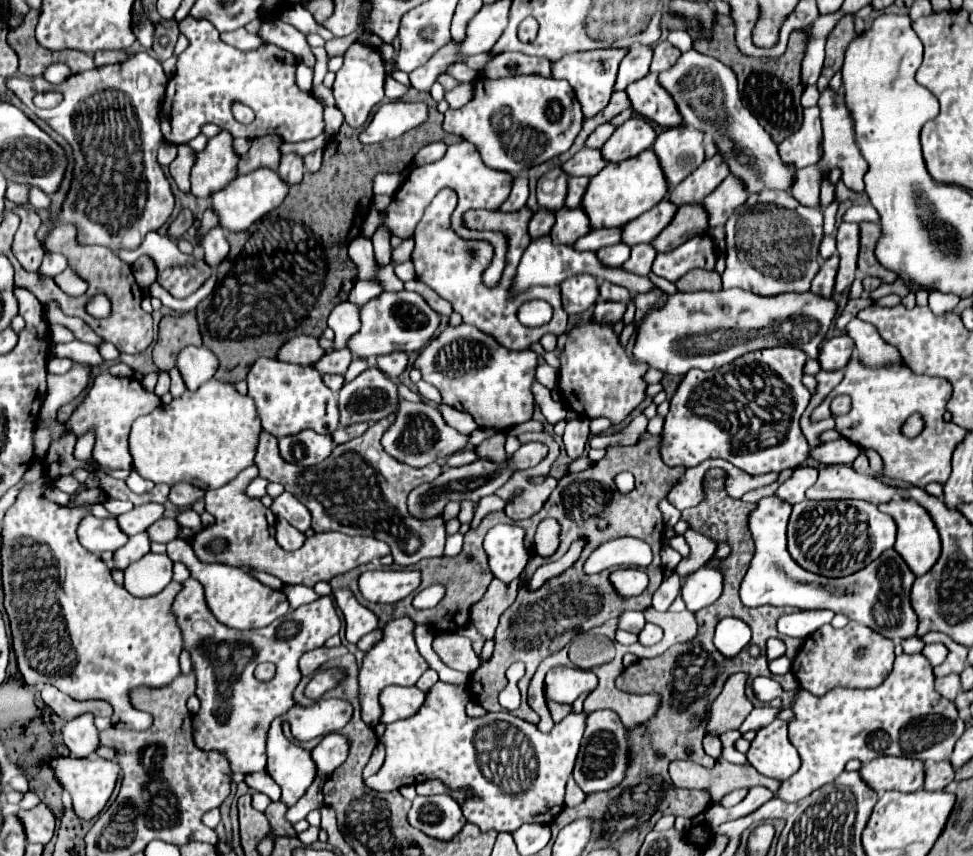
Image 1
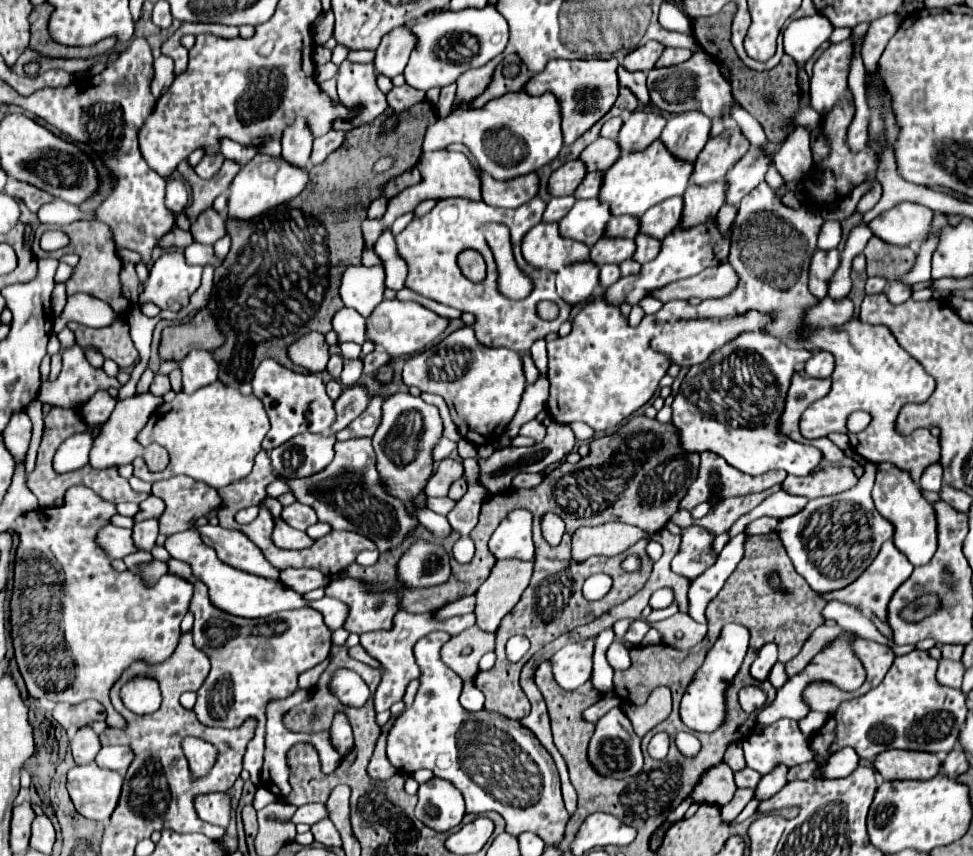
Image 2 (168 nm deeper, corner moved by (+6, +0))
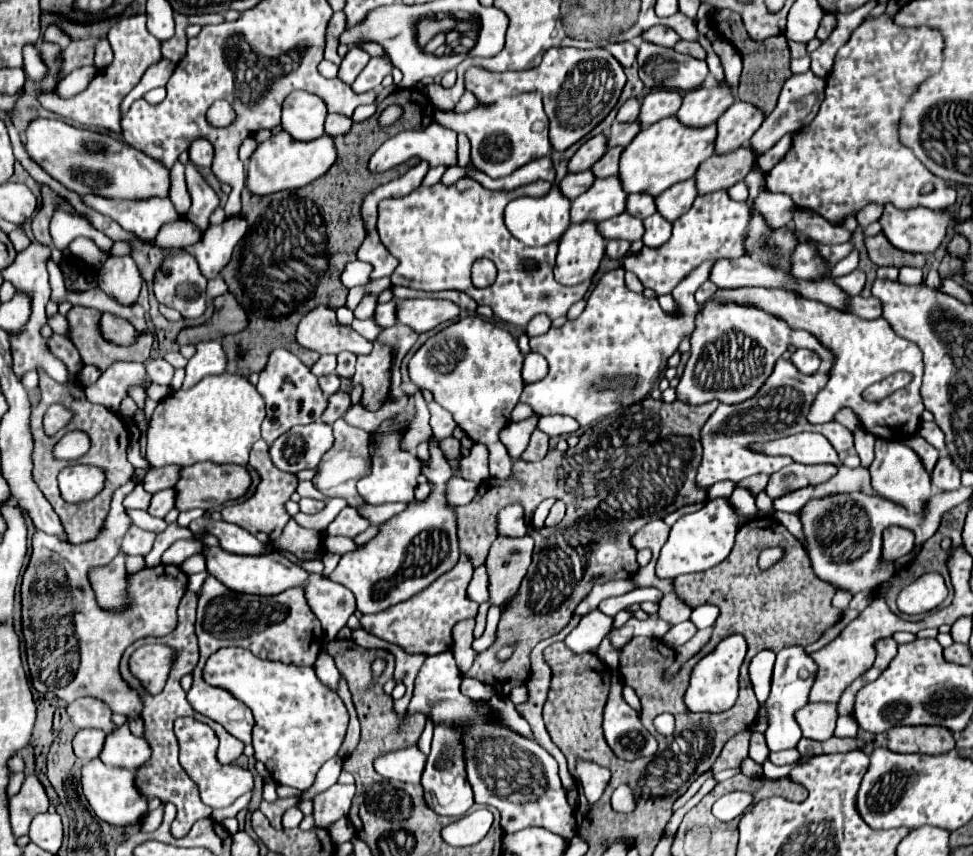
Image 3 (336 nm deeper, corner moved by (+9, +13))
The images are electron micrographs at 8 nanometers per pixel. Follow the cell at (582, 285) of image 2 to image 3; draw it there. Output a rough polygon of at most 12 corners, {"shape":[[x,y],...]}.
{"shape":[[595,223],[571,225],[559,241],[555,279],[589,281],[605,255]]}

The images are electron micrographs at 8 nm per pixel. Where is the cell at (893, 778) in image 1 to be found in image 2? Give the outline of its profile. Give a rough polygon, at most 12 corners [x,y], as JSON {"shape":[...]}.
{"shape":[[886,750],[874,760],[882,778],[934,778],[938,754]]}

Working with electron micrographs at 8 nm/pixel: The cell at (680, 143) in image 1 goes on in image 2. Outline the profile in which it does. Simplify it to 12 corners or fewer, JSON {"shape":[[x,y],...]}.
{"shape":[[700,110],[670,118],[660,140],[678,158],[696,160],[712,120]]}

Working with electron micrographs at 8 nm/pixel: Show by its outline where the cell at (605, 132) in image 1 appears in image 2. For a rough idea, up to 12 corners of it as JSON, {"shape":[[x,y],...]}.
{"shape":[[610,118],[602,126],[604,138],[616,140],[622,124],[622,118]]}

